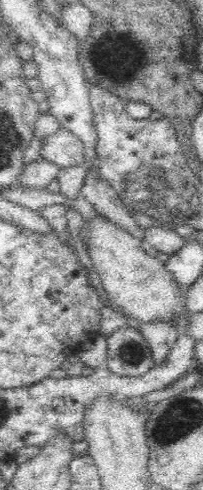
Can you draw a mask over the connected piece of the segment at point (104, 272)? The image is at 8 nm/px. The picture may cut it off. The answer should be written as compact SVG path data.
M95 215L82 228L87 231L88 253L108 299L122 309L128 319L144 324L153 320L175 320L184 314L186 294L169 274L167 265L147 255L141 243L125 229L117 227L105 216Z

